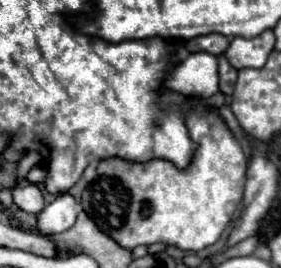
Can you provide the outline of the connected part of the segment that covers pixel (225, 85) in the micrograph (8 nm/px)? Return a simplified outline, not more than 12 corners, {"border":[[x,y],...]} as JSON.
{"border":[[219,56],[219,90],[233,94],[237,70]]}

